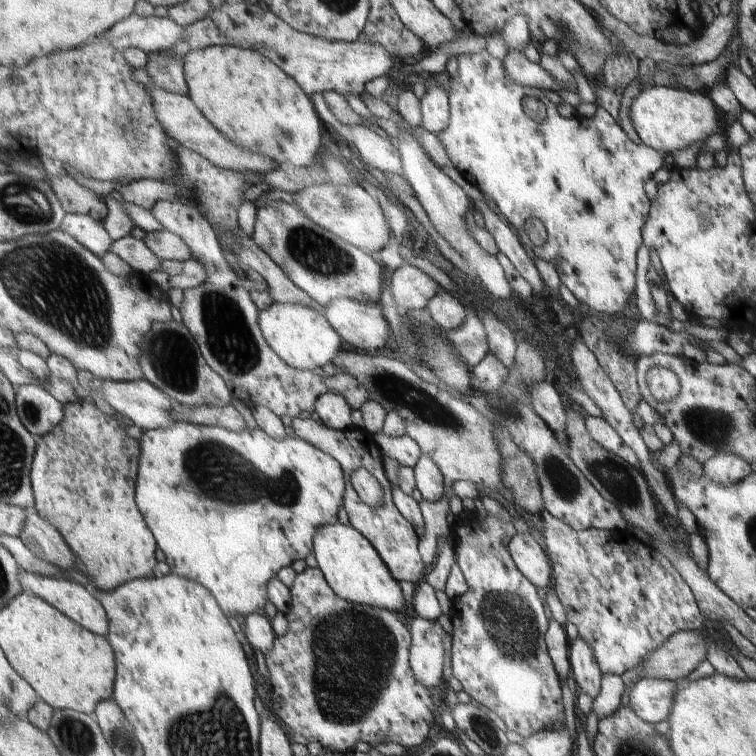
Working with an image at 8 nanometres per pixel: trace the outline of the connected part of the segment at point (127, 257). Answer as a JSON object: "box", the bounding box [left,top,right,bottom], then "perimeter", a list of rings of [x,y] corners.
{"box":[111,235,161,272],"perimeter":[[[129,235],[115,241],[111,252],[127,262],[134,272],[161,271],[161,259],[147,246],[144,240]]]}

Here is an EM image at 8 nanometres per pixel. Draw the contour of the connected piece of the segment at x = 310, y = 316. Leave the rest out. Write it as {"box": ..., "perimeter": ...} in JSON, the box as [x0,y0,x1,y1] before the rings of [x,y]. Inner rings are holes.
{"box":[259,303,348,371],"perimeter":[[[273,303],[259,313],[259,324],[267,342],[285,362],[297,369],[320,371],[334,360],[348,346],[345,339],[317,308],[301,303]]]}

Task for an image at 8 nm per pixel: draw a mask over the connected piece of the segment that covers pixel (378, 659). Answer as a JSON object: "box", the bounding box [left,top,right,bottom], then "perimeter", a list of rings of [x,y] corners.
{"box":[264,567,439,754],"perimeter":[[[319,567],[305,568],[302,573],[297,575],[291,590],[294,603],[289,614],[287,614],[289,620],[291,620],[289,632],[278,636],[272,651],[264,653],[265,662],[267,662],[266,678],[271,695],[276,700],[278,698],[283,701],[282,704],[272,705],[276,714],[289,726],[292,733],[303,735],[308,742],[319,742],[327,752],[346,754],[348,751],[353,750],[357,742],[366,742],[372,748],[377,745],[388,745],[389,743],[397,743],[404,747],[407,746],[407,748],[421,746],[427,740],[427,736],[429,736],[429,732],[433,728],[433,723],[439,724],[439,712],[437,711],[437,700],[432,698],[432,692],[429,691],[429,687],[419,682],[410,663],[412,631],[409,631],[409,628],[399,620],[396,612],[372,606],[363,606],[341,598],[341,595],[338,595],[328,583],[324,572]]]}

